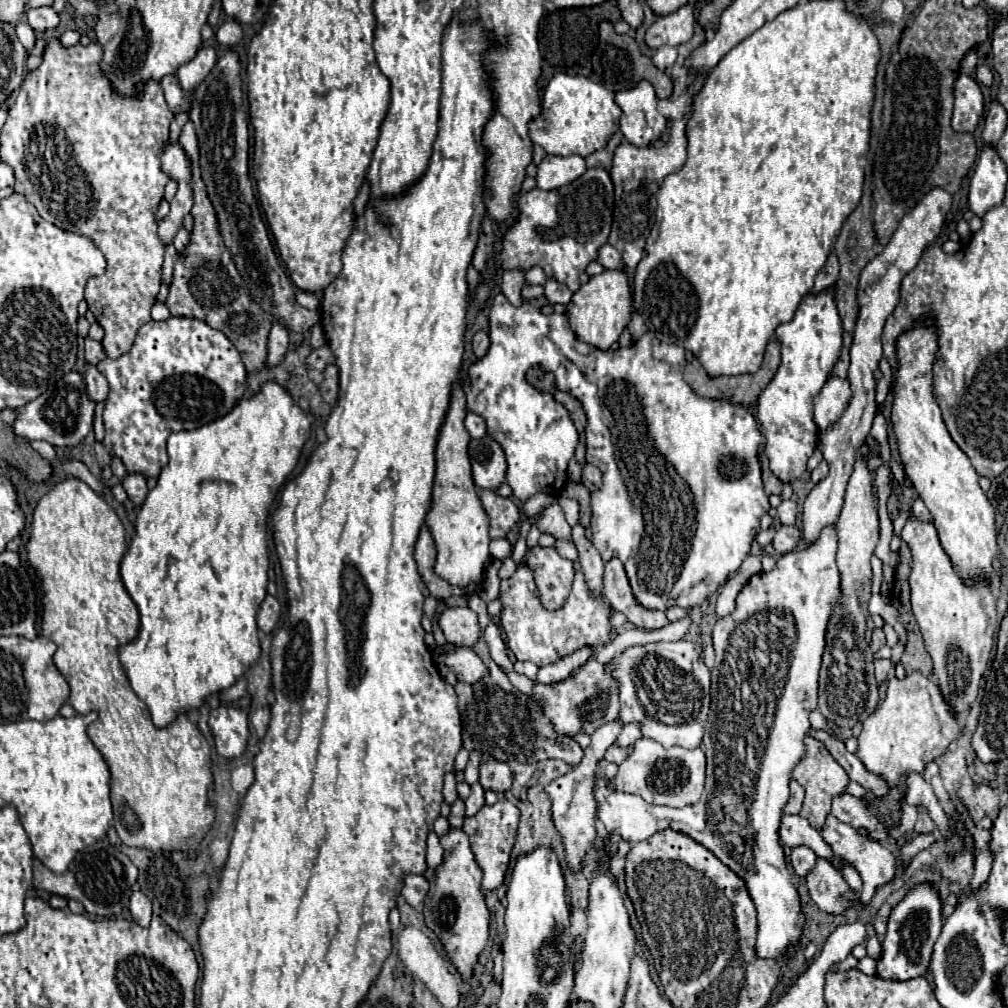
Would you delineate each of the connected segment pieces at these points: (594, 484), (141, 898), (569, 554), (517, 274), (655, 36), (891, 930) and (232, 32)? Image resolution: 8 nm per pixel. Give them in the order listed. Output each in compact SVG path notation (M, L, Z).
M585 464L581 484L585 488L589 488L589 492L599 490L599 486L601 486L601 470L597 470L597 466L593 466L593 464Z
M133 892L129 898L129 910L139 926L149 926L151 922L151 902L143 892Z
M557 540L553 544L553 548L563 556L563 558L569 558L569 560L577 560L577 548L573 546L573 542L567 542L567 540Z
M505 270L503 272L503 282L501 282L501 292L509 298L511 304L519 306L521 304L521 290L525 288L525 270Z
M685 4L667 16L659 16L647 30L645 42L651 48L659 48L663 44L679 46L693 36L693 26L695 26L693 8Z
M921 884L911 890L889 916L887 934L883 940L883 954L877 960L877 976L895 982L925 976L933 954L933 942L937 940L937 934L941 934L941 926L941 900L935 888Z
M227 20L217 30L217 40L225 46L235 46L243 38L243 28L235 20Z

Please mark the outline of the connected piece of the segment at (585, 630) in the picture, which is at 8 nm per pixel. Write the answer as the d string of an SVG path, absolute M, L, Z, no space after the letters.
M527 564L519 566L509 580L501 580L499 600L503 604L501 630L507 636L507 648L515 654L517 660L529 660L537 666L549 666L579 648L597 648L611 642L611 616L615 610L609 606L609 602L605 602L603 596L593 596L589 592L581 572L575 572L571 594L557 610L541 606L541 600L537 598L533 570Z

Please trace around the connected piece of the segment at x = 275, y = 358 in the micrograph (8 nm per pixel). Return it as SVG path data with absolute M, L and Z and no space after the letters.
M275 320L273 328L271 328L271 334L269 334L269 358L267 358L267 364L269 366L279 364L283 360L285 352L287 352L287 346L289 346L289 330L285 328L285 324L281 320Z

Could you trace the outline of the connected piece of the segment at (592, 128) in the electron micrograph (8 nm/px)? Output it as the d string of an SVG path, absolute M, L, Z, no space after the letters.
M555 74L545 88L541 114L529 122L533 144L539 144L547 154L579 154L583 158L605 148L609 138L619 130L621 108L615 104L613 96L611 90L587 80L585 76Z

